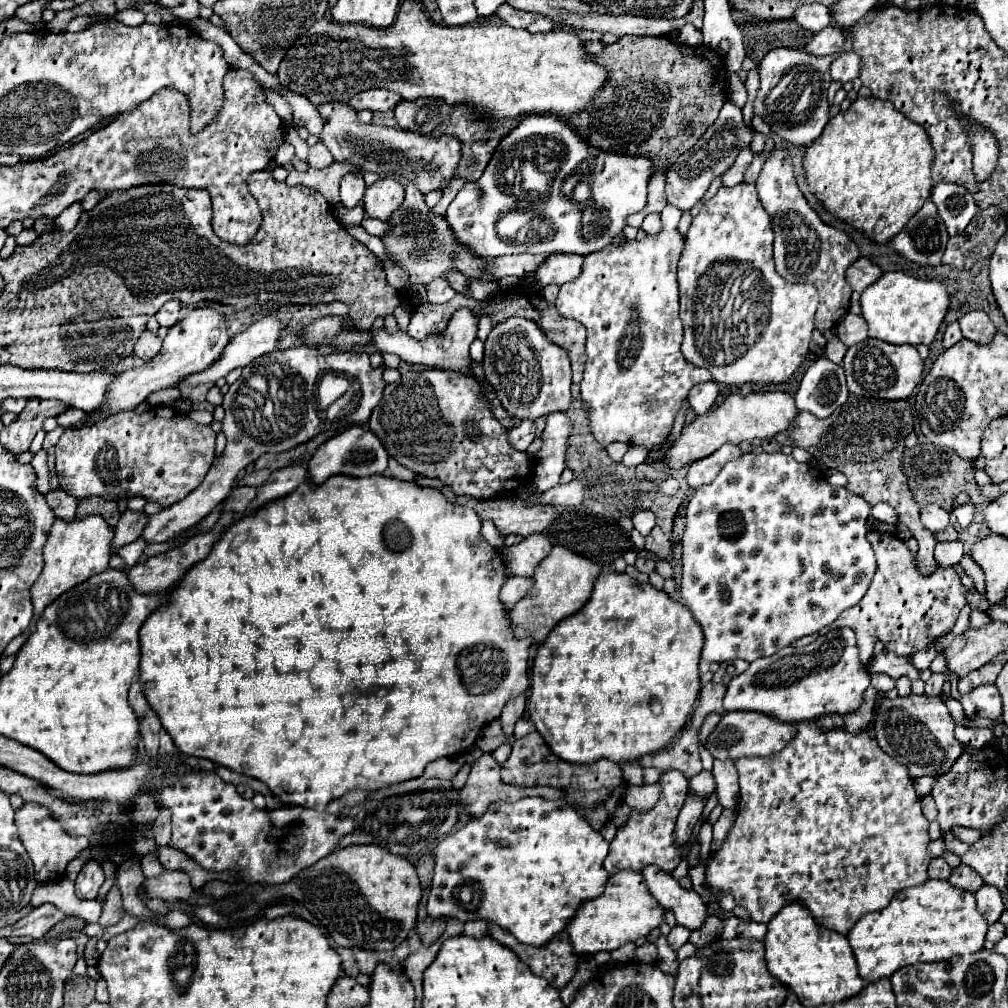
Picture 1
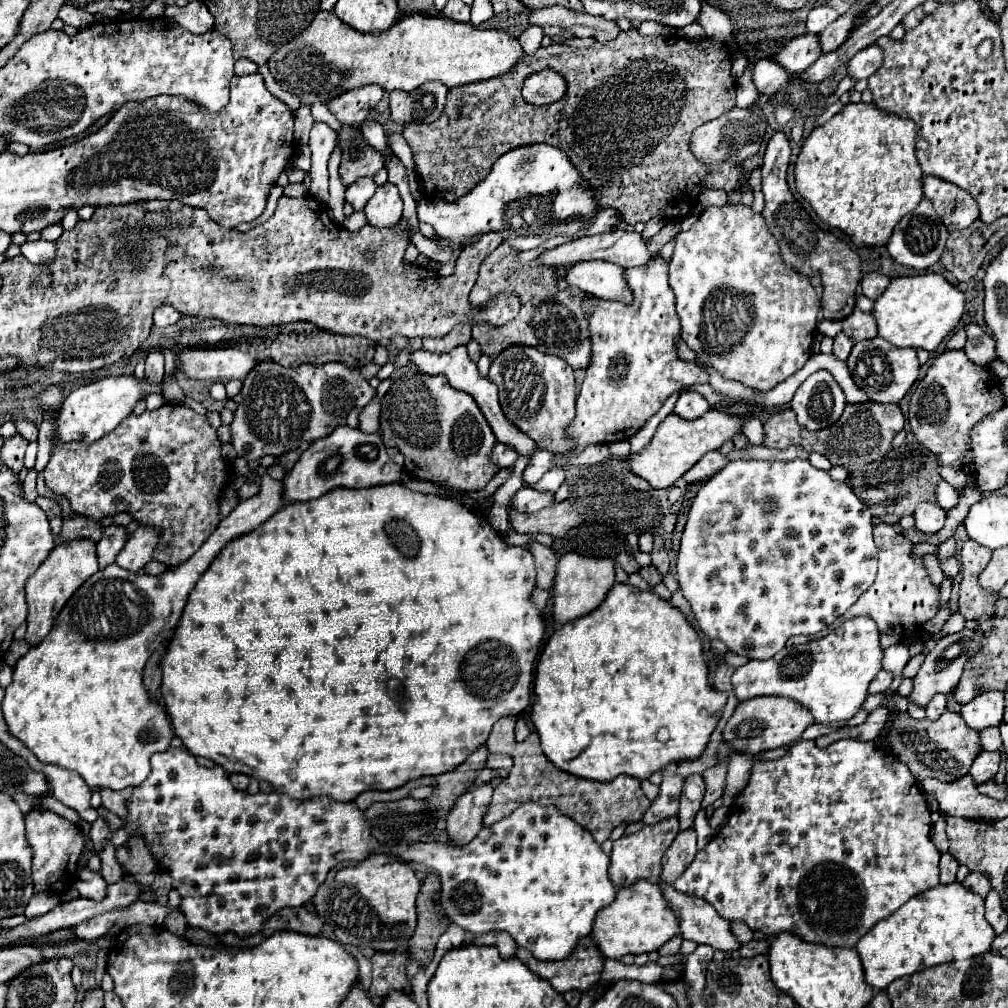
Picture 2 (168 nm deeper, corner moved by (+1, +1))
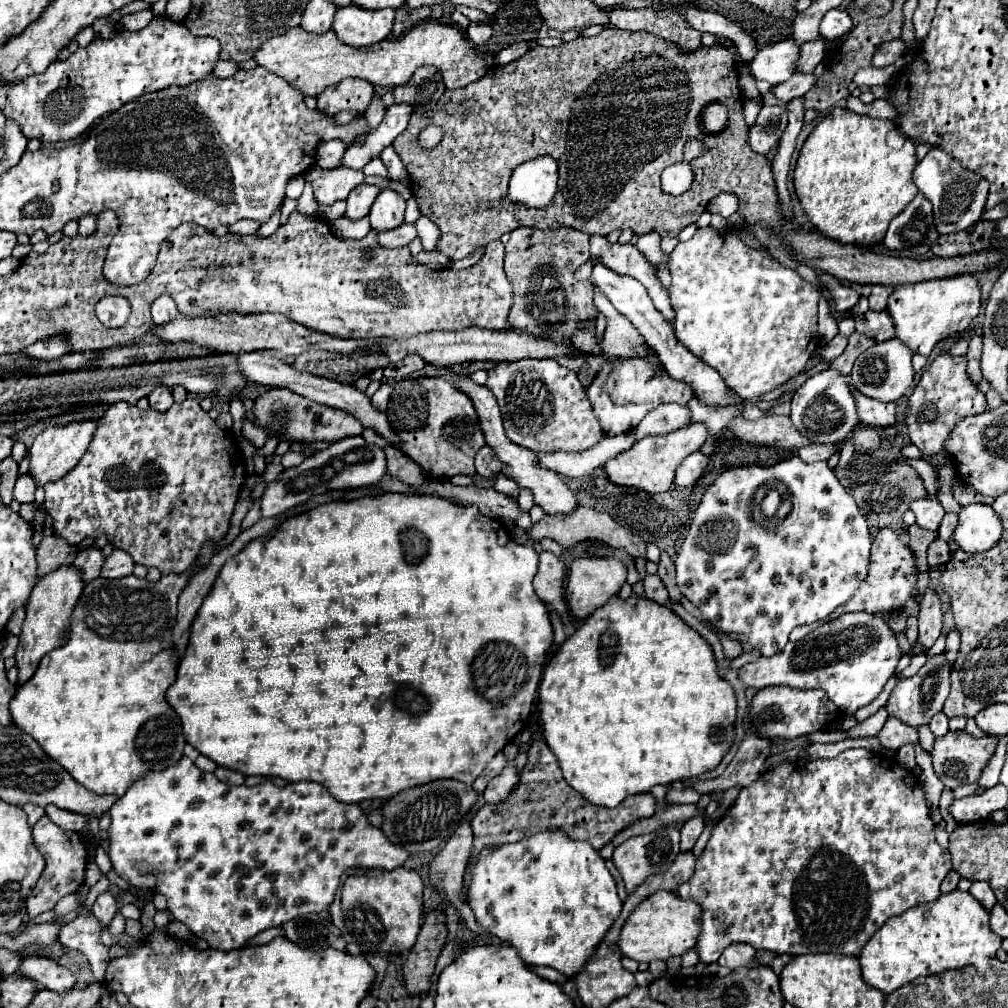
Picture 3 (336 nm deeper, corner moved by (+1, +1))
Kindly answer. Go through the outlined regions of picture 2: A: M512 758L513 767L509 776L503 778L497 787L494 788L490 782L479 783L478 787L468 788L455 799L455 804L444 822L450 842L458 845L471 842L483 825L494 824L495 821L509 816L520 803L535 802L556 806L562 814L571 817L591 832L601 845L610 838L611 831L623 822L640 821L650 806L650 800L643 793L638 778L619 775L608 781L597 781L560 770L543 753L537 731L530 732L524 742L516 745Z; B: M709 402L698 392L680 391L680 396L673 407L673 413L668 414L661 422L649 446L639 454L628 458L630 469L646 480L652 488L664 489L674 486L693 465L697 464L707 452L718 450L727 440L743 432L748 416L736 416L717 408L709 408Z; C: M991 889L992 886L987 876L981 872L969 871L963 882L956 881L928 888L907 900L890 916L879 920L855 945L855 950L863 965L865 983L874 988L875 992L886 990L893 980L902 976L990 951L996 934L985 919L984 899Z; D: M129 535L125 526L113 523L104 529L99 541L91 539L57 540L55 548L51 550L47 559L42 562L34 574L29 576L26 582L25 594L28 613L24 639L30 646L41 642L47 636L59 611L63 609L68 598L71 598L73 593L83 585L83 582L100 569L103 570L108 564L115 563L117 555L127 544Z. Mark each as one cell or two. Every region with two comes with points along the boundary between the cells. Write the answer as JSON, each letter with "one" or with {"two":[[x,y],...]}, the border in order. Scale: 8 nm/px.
{"A":{"two":[[494,788],[482,818],[484,824]]},"B":{"two":[[710,409],[707,409],[695,418],[685,418],[673,413]]},"C":{"two":[[959,883],[972,890],[984,898]]},"D":{"two":[[96,541],[95,558],[100,568]]}}

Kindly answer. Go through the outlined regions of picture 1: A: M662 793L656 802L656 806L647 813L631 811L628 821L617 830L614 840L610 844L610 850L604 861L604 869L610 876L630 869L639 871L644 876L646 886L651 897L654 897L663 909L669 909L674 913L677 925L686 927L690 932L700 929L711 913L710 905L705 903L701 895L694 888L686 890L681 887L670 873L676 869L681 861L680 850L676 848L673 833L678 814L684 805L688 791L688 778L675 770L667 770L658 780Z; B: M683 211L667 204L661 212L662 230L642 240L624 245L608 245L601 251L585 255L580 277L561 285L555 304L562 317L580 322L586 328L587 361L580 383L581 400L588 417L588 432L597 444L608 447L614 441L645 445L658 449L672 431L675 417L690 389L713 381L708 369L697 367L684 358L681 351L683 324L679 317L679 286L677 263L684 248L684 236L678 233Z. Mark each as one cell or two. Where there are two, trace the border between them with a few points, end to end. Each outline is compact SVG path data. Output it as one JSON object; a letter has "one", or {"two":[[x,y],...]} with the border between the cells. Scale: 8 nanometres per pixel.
{"A":{"two":[[641,872],[646,866],[655,864],[669,873]]},"B":"one"}

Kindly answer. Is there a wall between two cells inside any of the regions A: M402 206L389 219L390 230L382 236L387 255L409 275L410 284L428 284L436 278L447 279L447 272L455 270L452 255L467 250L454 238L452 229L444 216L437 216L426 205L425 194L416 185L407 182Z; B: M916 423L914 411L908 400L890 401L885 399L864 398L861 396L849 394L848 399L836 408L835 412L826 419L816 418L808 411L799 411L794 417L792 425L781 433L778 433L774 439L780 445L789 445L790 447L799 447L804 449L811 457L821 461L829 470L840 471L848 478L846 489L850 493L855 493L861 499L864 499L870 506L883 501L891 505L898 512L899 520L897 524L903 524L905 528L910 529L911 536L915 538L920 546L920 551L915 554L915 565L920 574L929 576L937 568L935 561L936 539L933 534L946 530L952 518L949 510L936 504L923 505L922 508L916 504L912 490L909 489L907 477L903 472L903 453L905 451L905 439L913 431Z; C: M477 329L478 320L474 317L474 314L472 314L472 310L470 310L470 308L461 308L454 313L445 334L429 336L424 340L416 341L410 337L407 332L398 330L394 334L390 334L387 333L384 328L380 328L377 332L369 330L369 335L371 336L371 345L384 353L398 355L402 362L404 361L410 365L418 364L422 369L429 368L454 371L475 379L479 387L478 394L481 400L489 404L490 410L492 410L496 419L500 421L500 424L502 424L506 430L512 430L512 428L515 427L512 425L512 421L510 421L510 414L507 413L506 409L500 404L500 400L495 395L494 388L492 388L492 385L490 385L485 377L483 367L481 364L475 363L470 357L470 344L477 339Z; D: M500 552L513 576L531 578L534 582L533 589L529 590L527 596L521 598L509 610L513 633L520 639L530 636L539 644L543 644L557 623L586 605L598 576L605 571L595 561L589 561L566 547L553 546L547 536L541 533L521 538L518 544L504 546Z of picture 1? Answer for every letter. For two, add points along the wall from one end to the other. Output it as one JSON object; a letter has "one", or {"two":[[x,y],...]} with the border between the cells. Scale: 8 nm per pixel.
{"A":"one","B":{"two":[[920,508],[920,523],[933,533]]},"C":"one","D":{"two":[[553,546],[536,566],[532,578]]}}

